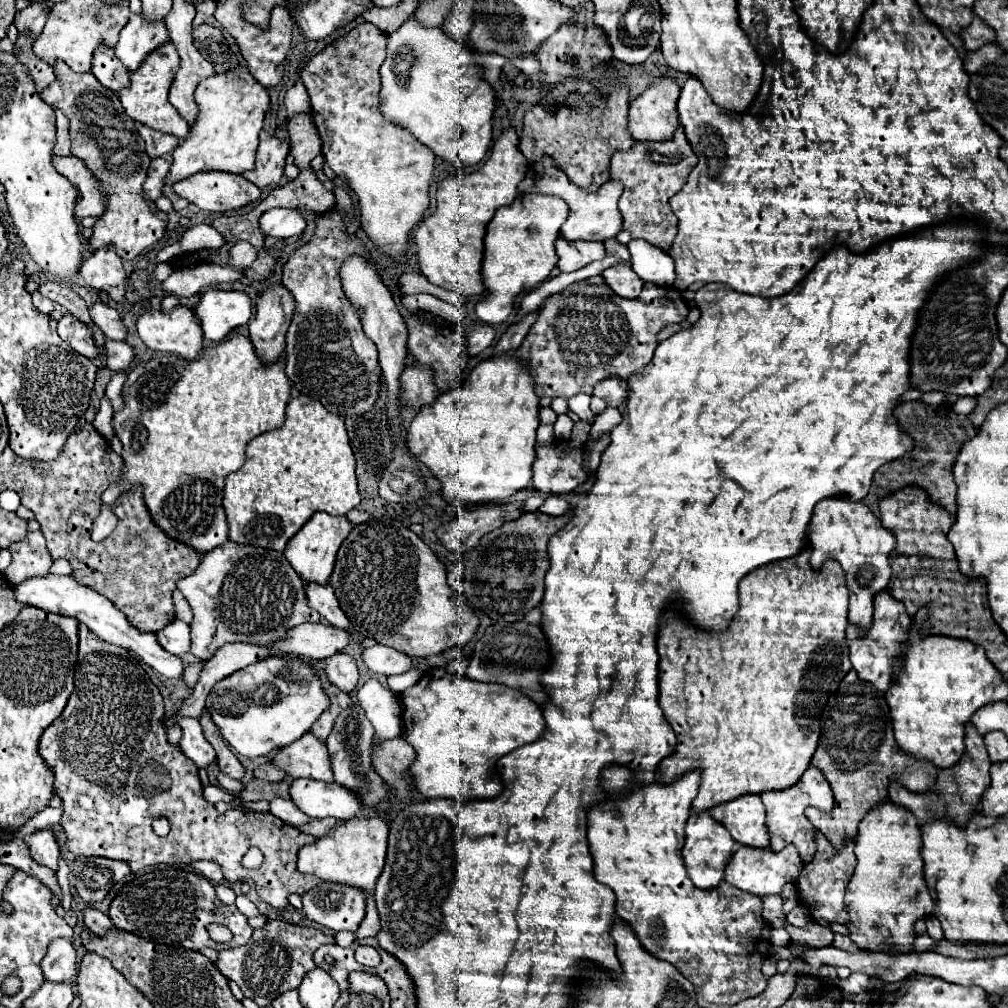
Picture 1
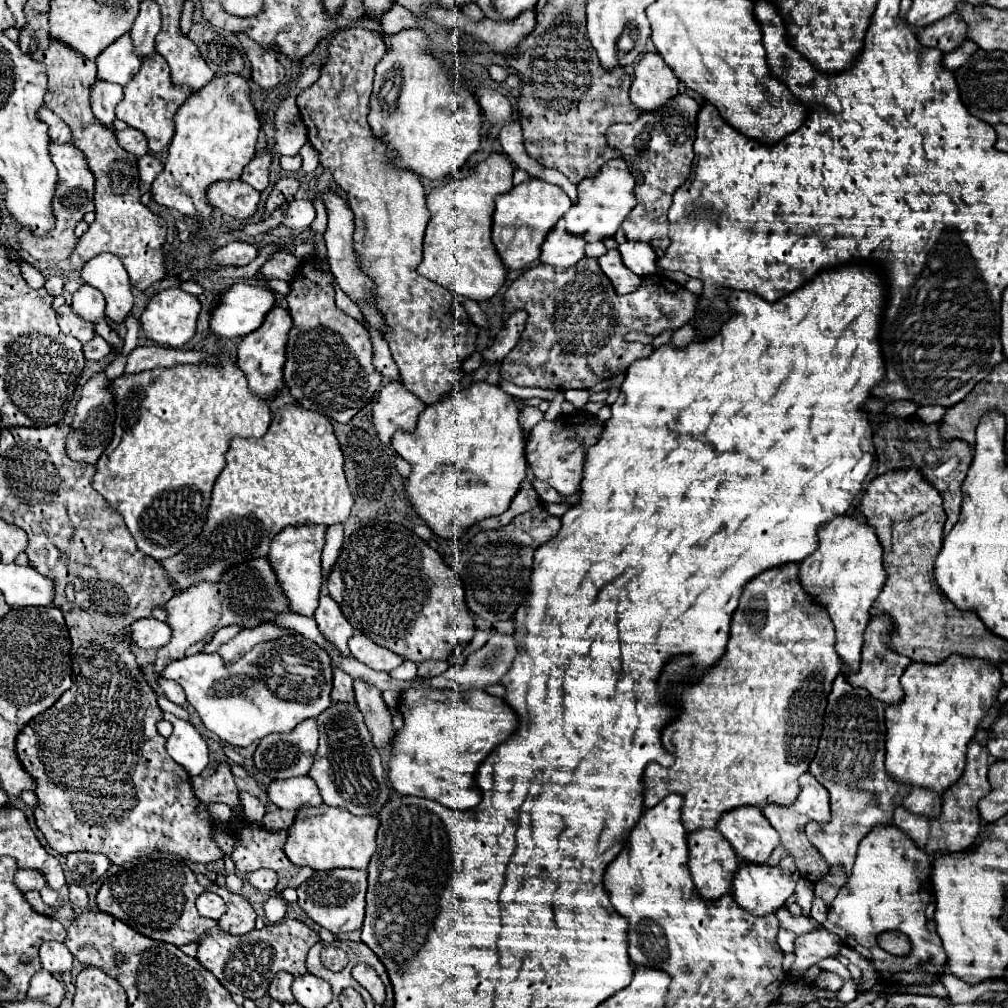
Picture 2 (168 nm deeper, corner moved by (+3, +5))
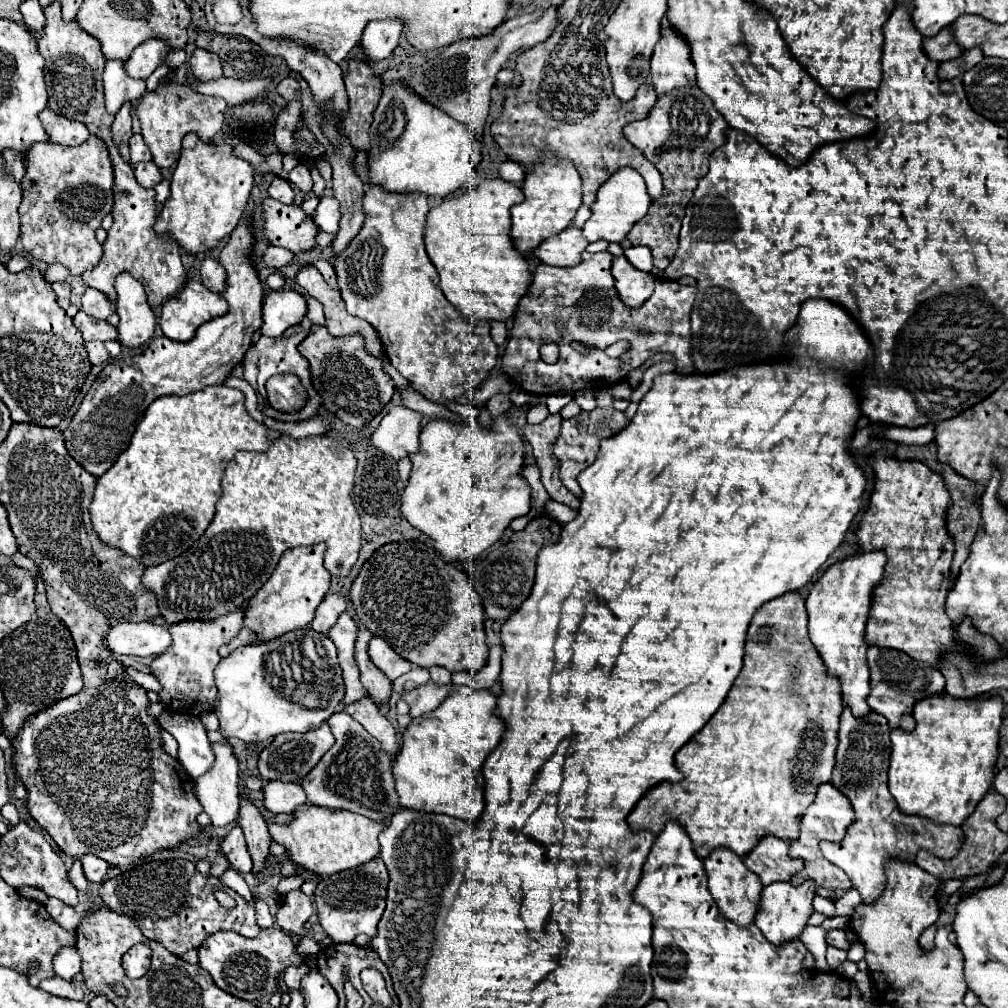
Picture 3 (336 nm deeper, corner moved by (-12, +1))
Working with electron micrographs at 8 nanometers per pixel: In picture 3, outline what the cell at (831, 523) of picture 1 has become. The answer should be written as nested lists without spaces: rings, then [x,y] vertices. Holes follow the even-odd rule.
[[[870,551],[870,553],[852,553],[842,561],[830,565],[824,575],[812,585],[806,609],[808,609],[808,631],[810,639],[816,645],[820,657],[830,675],[840,677],[842,681],[842,701],[856,713],[856,717],[870,711],[866,697],[870,693],[870,667],[866,661],[868,643],[864,639],[864,629],[868,621],[868,613],[872,607],[872,591],[884,577],[886,553]]]

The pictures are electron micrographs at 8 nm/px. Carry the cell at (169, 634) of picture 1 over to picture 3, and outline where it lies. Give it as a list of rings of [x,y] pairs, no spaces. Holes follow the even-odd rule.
[[[120,623],[108,633],[106,641],[112,653],[142,659],[162,655],[172,645],[168,629],[154,623]]]

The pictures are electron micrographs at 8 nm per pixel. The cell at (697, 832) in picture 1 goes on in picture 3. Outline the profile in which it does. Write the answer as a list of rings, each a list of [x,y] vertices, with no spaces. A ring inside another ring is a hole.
[[[718,847],[708,857],[704,857],[704,869],[708,875],[708,889],[720,913],[738,925],[752,923],[752,913],[756,913],[756,905],[760,903],[760,889],[764,887],[756,873],[752,873],[736,853],[728,851],[728,847]]]

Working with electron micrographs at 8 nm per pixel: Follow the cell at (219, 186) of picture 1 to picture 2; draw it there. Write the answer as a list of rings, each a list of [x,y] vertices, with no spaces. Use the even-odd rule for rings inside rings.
[[[221,181],[209,187],[207,199],[213,207],[235,219],[249,219],[259,207],[259,191],[243,181]]]

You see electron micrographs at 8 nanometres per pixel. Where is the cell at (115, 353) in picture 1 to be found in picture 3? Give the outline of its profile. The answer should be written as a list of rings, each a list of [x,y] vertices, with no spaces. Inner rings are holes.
[[[90,341],[90,343],[86,343],[86,349],[88,349],[88,357],[90,357],[90,361],[92,361],[94,365],[104,363],[104,361],[108,361],[108,357],[110,357],[102,341]]]

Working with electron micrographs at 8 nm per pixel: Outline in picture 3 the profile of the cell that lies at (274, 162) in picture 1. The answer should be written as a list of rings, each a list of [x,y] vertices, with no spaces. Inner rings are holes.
[[[274,177],[274,181],[268,187],[268,195],[272,199],[278,199],[278,201],[286,203],[286,205],[290,205],[294,201],[294,191],[292,191],[290,183],[284,181],[284,179],[280,179],[280,177]]]

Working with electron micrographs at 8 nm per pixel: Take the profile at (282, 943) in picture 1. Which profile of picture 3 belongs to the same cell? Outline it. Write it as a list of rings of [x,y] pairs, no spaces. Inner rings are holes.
[[[278,927],[262,929],[254,939],[242,937],[234,931],[220,931],[208,937],[208,941],[204,941],[204,945],[198,949],[198,963],[202,969],[212,973],[214,983],[244,1001],[258,1001],[276,993],[276,981],[280,979],[284,969],[288,965],[308,965],[310,959],[314,957],[300,955],[292,937]]]

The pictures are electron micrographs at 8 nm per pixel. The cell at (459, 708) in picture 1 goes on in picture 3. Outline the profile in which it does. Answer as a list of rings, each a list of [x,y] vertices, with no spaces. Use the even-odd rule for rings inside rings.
[[[456,685],[452,695],[436,711],[412,719],[394,763],[396,789],[404,807],[444,813],[464,821],[480,819],[484,809],[482,765],[506,733],[504,719],[492,711],[496,711],[496,697],[490,691]]]

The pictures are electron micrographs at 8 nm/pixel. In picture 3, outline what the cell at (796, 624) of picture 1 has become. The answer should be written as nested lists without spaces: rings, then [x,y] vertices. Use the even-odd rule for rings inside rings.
[[[788,591],[780,597],[764,603],[754,613],[752,623],[748,627],[748,635],[746,635],[744,667],[742,667],[740,675],[736,677],[728,697],[724,699],[720,709],[712,715],[712,719],[676,753],[676,767],[684,773],[684,779],[680,783],[660,783],[660,785],[654,785],[652,789],[648,789],[648,793],[638,801],[638,805],[628,815],[628,823],[632,825],[632,829],[650,829],[652,833],[660,833],[660,829],[670,819],[678,819],[680,823],[684,823],[684,829],[692,839],[692,845],[694,845],[694,851],[698,857],[706,857],[716,847],[728,847],[736,855],[744,857],[744,853],[748,853],[748,849],[752,849],[752,845],[756,845],[756,841],[764,833],[772,833],[780,839],[796,839],[798,837],[798,825],[800,825],[806,809],[812,805],[818,785],[830,781],[830,775],[832,775],[832,769],[836,763],[834,753],[838,747],[838,717],[844,709],[842,693],[840,693],[840,679],[826,671],[826,665],[824,665],[822,657],[818,655],[816,647],[812,645],[812,641],[806,641],[806,623],[808,623],[808,617],[806,617],[806,607],[804,607],[804,597],[798,591]]]

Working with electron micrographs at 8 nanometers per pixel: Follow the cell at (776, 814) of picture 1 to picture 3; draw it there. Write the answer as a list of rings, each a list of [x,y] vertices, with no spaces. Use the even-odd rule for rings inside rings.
[[[822,783],[812,807],[808,807],[802,817],[800,837],[808,839],[806,847],[810,853],[810,837],[814,837],[814,841],[840,841],[852,821],[850,801],[832,783]]]

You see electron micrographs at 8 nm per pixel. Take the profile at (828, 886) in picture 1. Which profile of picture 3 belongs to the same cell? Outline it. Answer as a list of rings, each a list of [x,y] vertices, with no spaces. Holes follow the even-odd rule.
[[[854,887],[848,889],[848,891],[836,901],[836,913],[834,913],[834,915],[850,915],[852,909],[854,909],[860,901],[862,901],[862,899],[860,899],[860,895],[856,893],[856,889],[854,889]]]

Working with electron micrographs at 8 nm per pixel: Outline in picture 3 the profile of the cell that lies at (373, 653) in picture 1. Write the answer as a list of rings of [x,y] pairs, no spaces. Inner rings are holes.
[[[376,635],[368,643],[368,655],[370,655],[372,663],[392,681],[396,681],[400,675],[404,675],[412,669],[410,661],[404,661],[388,643],[384,643]]]

